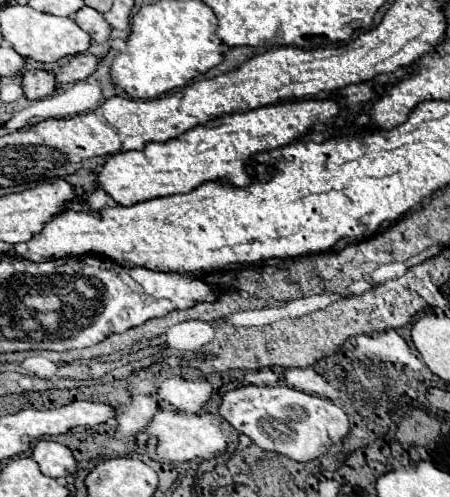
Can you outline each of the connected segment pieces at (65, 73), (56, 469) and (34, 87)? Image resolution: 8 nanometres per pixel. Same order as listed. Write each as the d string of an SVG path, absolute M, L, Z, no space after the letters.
M77 54L71 58L71 62L67 66L61 68L61 72L57 74L57 82L59 84L75 84L79 80L87 80L99 66L101 58L93 56L93 54Z
M41 440L33 448L33 458L41 472L51 478L67 478L77 472L77 460L73 452L55 440Z
M27 70L23 74L23 88L25 88L25 96L29 100L47 98L47 96L51 96L51 92L57 90L55 74L45 72L45 70Z

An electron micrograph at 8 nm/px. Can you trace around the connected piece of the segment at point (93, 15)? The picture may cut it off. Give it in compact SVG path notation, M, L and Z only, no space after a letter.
M83 6L81 10L77 10L75 14L75 22L79 24L81 30L85 30L93 42L97 44L103 44L107 42L107 38L111 36L111 26L107 24L107 20L103 20L103 16L89 8L89 6Z

